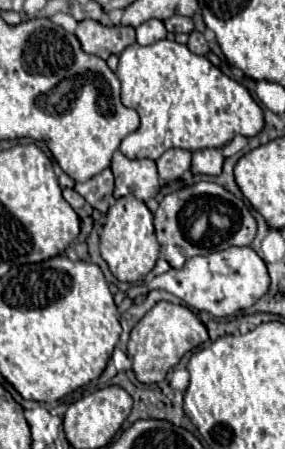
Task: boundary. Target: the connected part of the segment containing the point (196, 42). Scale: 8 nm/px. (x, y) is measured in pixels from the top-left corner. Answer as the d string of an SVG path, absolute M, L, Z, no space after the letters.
M192 31L188 37L188 49L196 55L206 55L208 53L208 43L200 31Z

